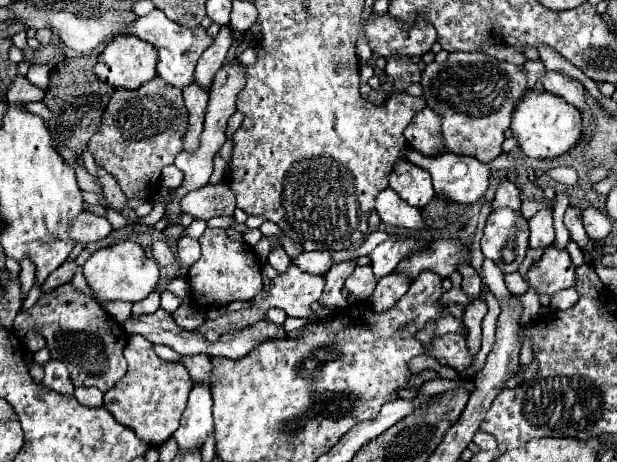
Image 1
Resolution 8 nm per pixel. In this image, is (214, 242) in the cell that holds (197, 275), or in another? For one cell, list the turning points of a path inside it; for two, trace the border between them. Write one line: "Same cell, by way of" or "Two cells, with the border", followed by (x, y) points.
Same cell, by way of (218, 251)

